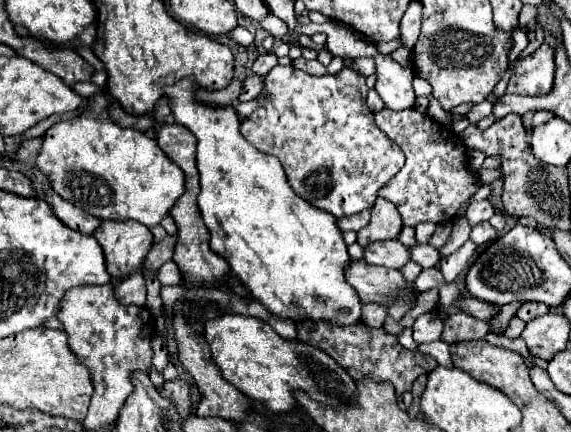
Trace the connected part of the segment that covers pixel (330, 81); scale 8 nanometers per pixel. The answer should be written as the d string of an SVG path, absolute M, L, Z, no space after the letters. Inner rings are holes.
M276 66L264 76L264 82L266 88L262 94L270 94L270 100L242 122L242 136L256 150L276 156L282 162L294 192L312 206L330 212L336 218L372 208L378 190L404 166L404 154L398 144L388 140L388 136L376 128L374 114L366 106L366 76L348 66L338 74L324 76L310 76L294 66Z

